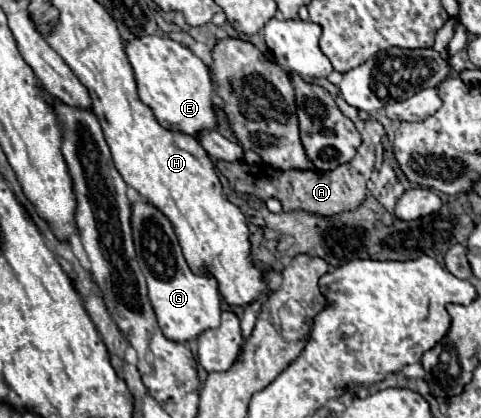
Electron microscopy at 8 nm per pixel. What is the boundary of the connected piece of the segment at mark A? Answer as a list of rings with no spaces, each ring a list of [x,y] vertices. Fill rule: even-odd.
[[[354,160],[352,164],[342,164],[336,170],[330,172],[320,172],[320,170],[274,170],[272,166],[266,164],[246,164],[246,162],[216,162],[216,168],[228,178],[230,186],[238,192],[256,196],[260,200],[268,200],[270,196],[276,196],[282,202],[284,212],[292,210],[304,210],[314,216],[336,216],[342,212],[356,210],[366,194],[366,178],[362,176],[360,168],[370,168],[372,166],[362,166],[362,164],[372,164],[372,160]]]

